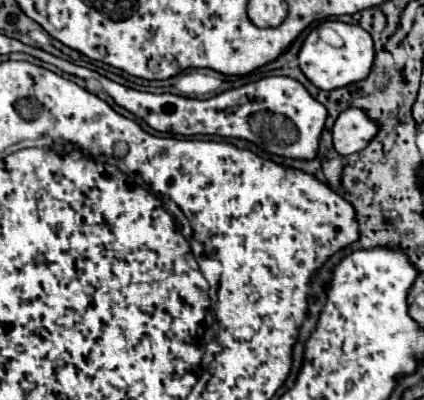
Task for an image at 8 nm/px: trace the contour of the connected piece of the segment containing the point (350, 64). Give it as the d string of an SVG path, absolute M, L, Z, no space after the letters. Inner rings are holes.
M324 22L320 28L314 28L306 40L302 42L302 48L298 52L298 62L300 70L304 76L320 90L336 90L342 86L348 86L350 82L364 80L370 72L372 60L374 60L374 44L372 38L366 30L354 24L344 24L344 22ZM320 28L334 28L334 34L338 34L338 46L334 42L328 42L322 38Z

